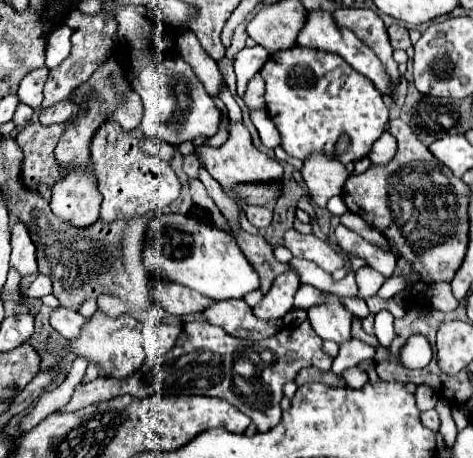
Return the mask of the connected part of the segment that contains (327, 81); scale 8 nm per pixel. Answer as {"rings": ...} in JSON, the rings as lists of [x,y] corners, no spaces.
{"rings":[[[299,46],[281,50],[269,56],[261,76],[267,84],[265,102],[281,134],[281,146],[295,158],[303,160],[311,152],[335,154],[335,144],[341,136],[347,136],[349,148],[339,154],[339,160],[343,164],[361,160],[369,154],[389,120],[389,108],[375,86],[371,86],[371,80],[351,70],[337,54]]]}

